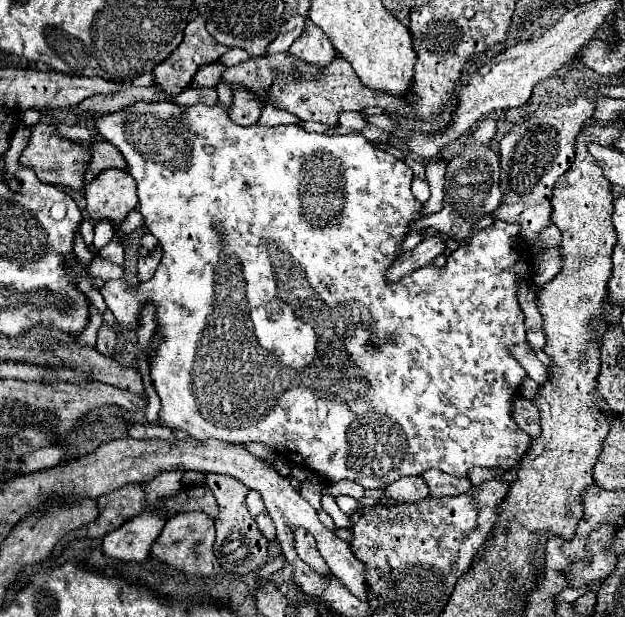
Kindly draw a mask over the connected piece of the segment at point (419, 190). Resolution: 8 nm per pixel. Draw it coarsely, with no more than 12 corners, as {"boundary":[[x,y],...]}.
{"boundary":[[413,178],[411,189],[422,204],[430,197],[427,182]]}

